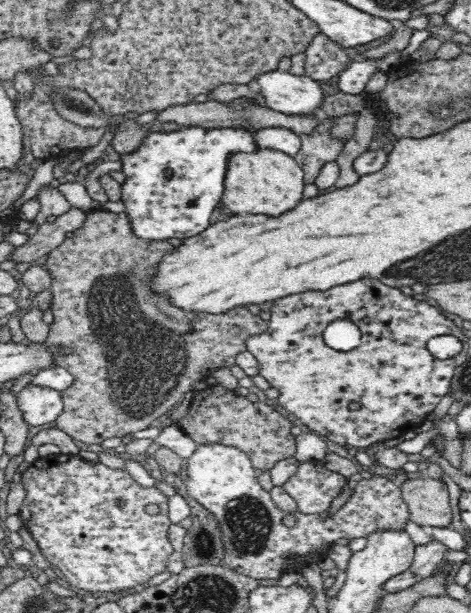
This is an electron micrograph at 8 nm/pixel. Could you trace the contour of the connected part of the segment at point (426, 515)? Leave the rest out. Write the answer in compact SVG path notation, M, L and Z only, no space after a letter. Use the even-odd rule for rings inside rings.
M412 478L400 484L410 520L422 526L451 526L452 506L447 485L438 478Z

